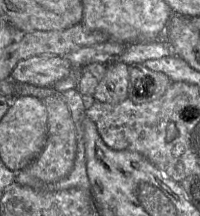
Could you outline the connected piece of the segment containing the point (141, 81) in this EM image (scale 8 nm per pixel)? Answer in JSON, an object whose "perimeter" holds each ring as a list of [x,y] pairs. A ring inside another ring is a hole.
{"perimeter":[[[143,64],[129,66],[128,72],[128,98],[134,104],[143,104],[159,99],[172,83],[165,74],[152,71]]]}

